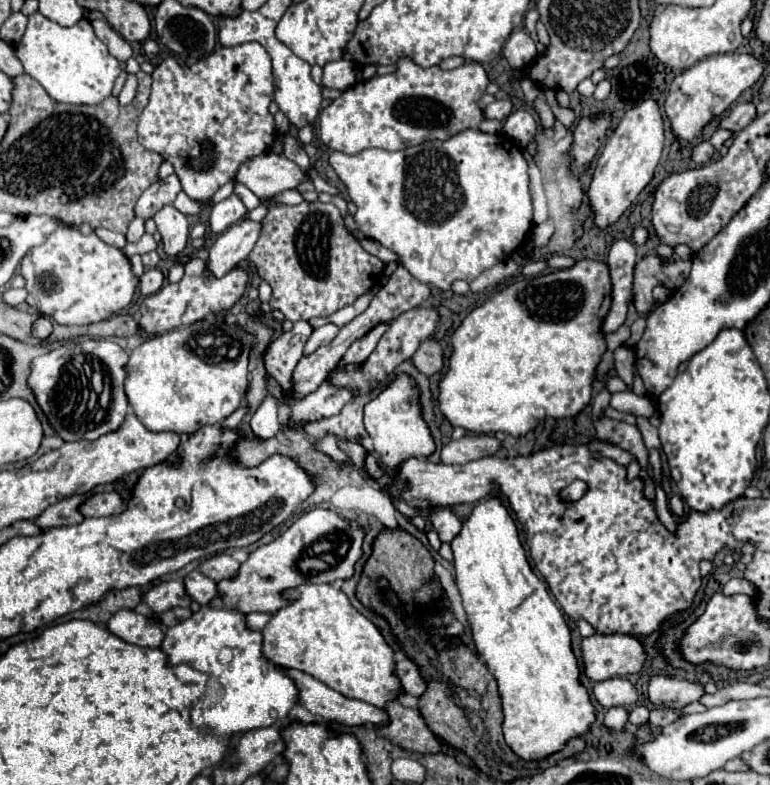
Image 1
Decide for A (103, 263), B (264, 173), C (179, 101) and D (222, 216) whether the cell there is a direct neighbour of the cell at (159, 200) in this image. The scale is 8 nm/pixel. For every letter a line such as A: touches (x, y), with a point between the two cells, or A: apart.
A: apart
B: apart
C: touches (179, 180)
D: apart

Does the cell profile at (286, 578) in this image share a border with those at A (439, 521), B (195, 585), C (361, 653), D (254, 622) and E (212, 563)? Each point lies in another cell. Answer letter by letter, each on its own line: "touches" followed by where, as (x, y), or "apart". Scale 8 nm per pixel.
A: apart
B: touches (215, 594)
C: touches (294, 587)
D: touches (258, 611)
E: touches (233, 576)

